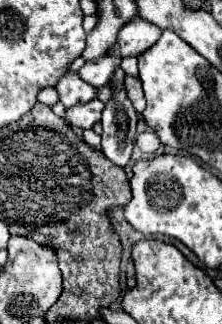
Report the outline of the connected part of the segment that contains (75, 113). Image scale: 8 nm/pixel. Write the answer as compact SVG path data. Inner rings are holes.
M95 98L87 104L77 104L77 106L69 108L65 120L77 128L93 128L93 124L101 120L101 112L103 112L103 104L101 104L101 100Z

